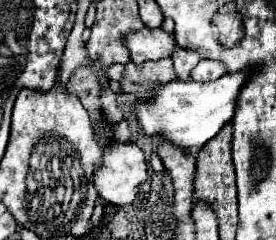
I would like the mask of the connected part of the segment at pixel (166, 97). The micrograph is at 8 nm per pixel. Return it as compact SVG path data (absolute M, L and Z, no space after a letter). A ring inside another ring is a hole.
M247 72L239 74L225 74L211 82L169 82L155 90L155 96L135 104L137 118L141 128L147 136L157 138L163 136L165 140L181 146L181 148L203 148L217 132L233 120L235 102L239 90L247 82Z

